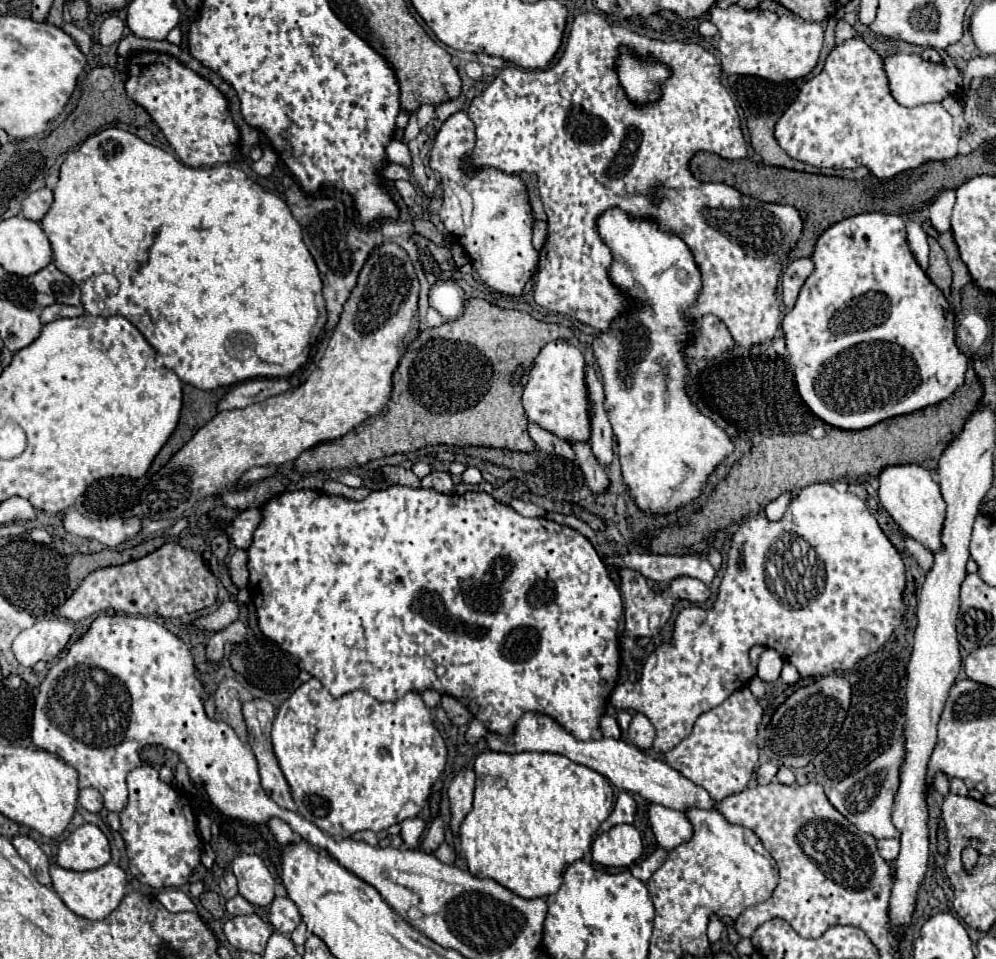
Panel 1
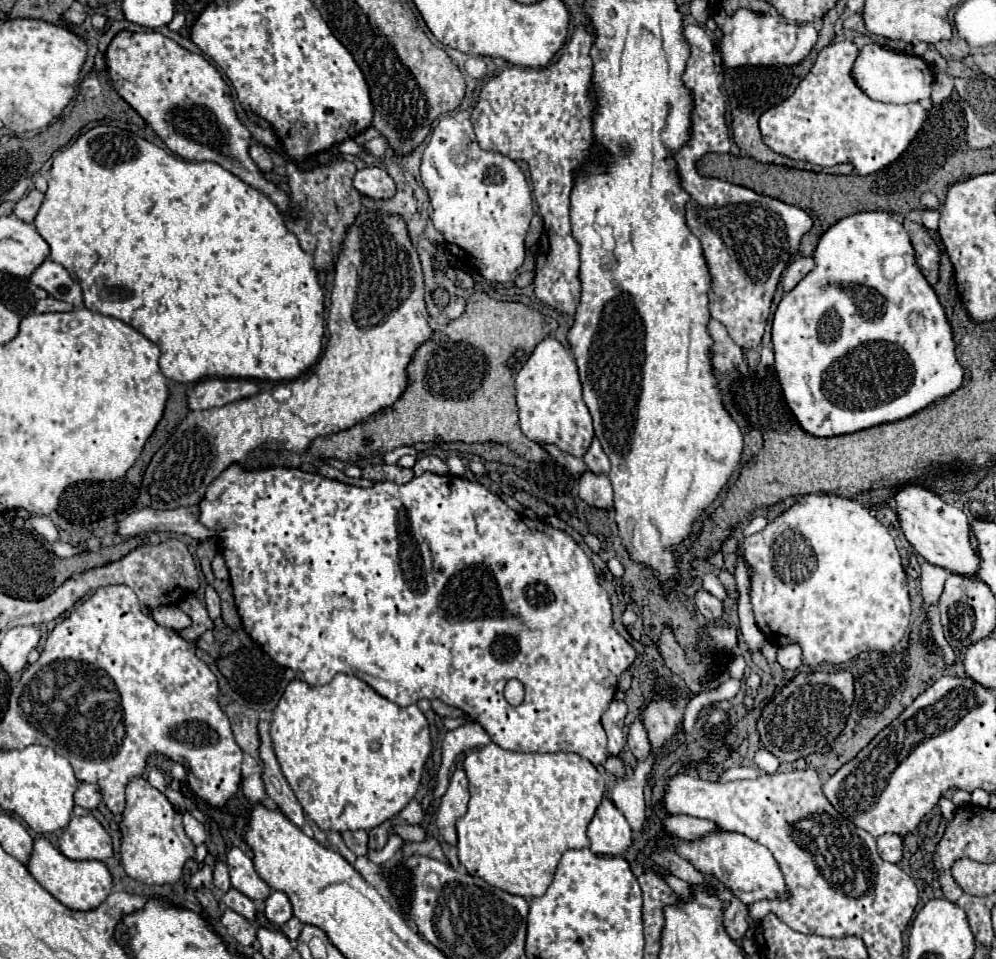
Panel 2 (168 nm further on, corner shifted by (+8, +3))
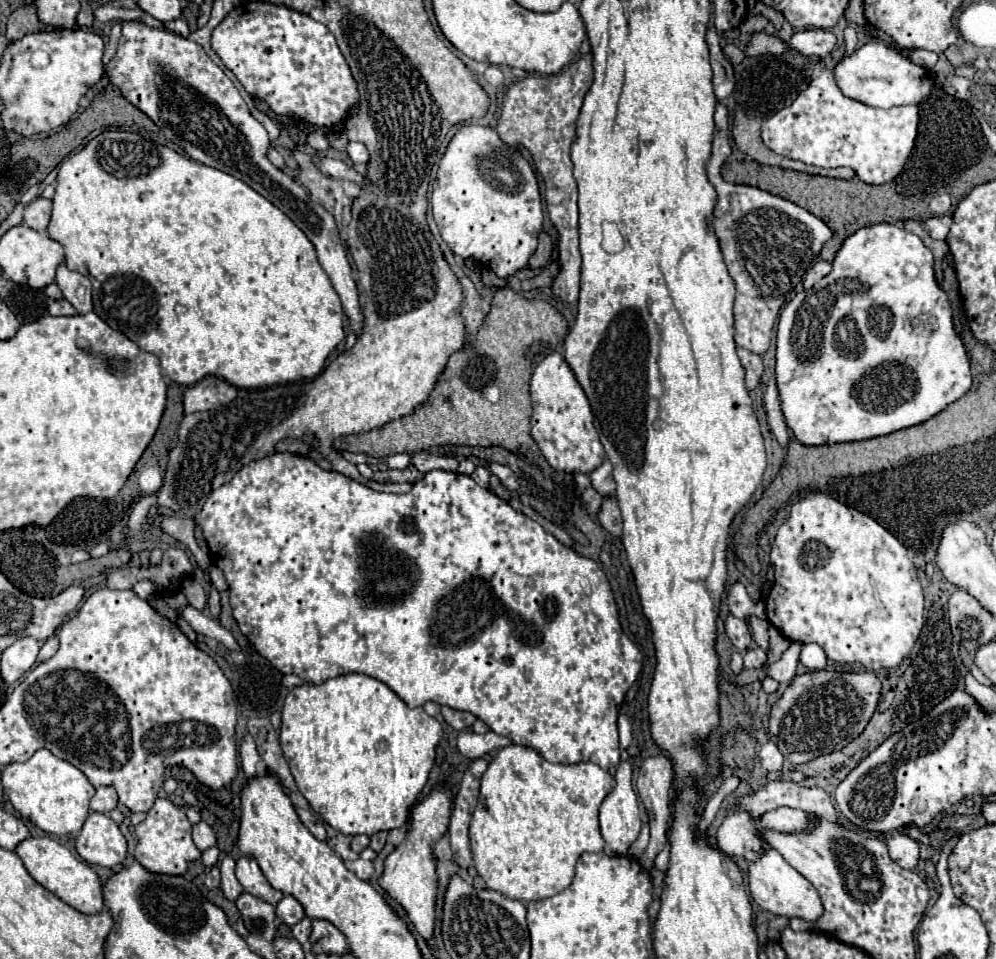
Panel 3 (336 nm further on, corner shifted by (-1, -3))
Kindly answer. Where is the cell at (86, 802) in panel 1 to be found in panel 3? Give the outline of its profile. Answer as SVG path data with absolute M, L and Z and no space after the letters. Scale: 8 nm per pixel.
M97 788L95 796L91 798L91 810L107 814L115 806L117 806L117 792L113 788Z

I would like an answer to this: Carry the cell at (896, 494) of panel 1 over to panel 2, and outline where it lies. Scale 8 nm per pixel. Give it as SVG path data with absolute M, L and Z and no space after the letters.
M906 486L896 494L894 500L898 504L898 518L906 540L926 562L940 566L950 574L978 580L980 556L970 544L968 516L960 508L948 506L940 496L932 494L922 486Z

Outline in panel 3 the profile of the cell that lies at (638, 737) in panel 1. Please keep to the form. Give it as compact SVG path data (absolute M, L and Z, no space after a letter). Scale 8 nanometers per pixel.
M659 754L659 756L649 756L643 760L643 764L639 766L639 776L637 776L637 790L643 798L643 804L649 812L649 828L651 828L651 840L649 840L649 846L647 850L641 854L639 862L645 870L651 870L653 868L653 862L655 862L655 856L661 852L663 844L667 842L667 828L669 828L669 818L671 818L671 810L669 810L669 788L671 788L671 782L673 782L673 764L667 756Z

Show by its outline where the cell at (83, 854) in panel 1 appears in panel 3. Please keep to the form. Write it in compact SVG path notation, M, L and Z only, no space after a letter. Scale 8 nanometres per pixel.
M91 812L75 840L75 850L87 864L113 868L125 860L127 842L109 816Z

